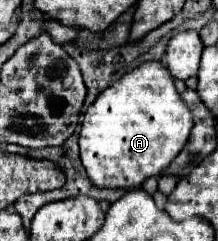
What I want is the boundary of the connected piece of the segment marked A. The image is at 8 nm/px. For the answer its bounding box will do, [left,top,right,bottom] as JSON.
[79,60,193,188]

